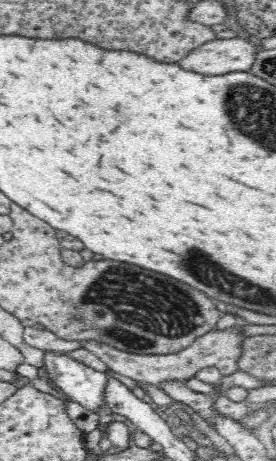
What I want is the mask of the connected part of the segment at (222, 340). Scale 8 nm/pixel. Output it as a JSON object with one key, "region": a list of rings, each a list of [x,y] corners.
{"region":[[[239,321],[231,327],[225,329],[214,329],[199,336],[192,344],[184,350],[167,355],[142,355],[118,350],[109,344],[96,340],[80,340],[79,343],[86,350],[96,355],[102,362],[107,364],[108,371],[119,373],[146,385],[158,386],[163,381],[184,380],[188,381],[204,366],[216,366],[223,377],[236,373],[238,369],[238,359],[242,354],[242,343],[250,336],[243,333],[246,322]]]}

